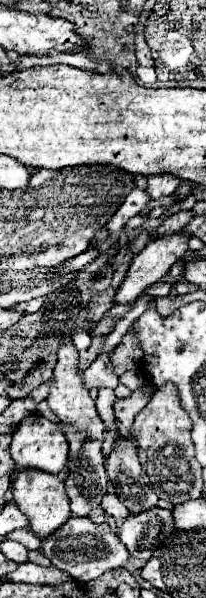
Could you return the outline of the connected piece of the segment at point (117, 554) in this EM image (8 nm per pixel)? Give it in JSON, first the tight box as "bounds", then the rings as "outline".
{"bounds":[40,516,130,582],"outline":[[[70,516],[68,524],[60,528],[60,532],[52,532],[48,540],[40,542],[40,552],[60,570],[70,574],[78,582],[90,582],[102,576],[108,568],[118,568],[124,566],[126,560],[130,558],[128,550],[120,542],[118,534],[108,528],[108,524],[94,524],[90,518],[80,518],[80,516]]]}

